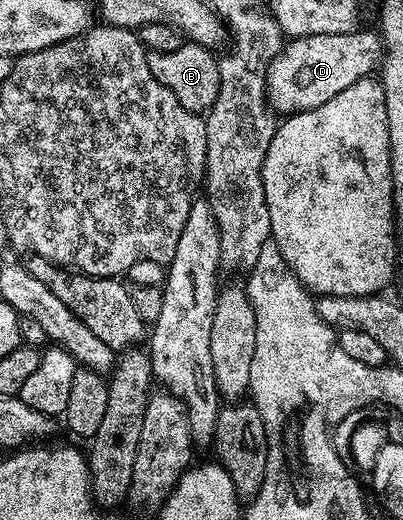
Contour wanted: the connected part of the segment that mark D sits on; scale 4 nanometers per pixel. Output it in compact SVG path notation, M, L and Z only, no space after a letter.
M361 31L290 39L269 64L265 79L265 94L274 113L292 114L323 106L323 102L331 102L335 94L343 94L347 86L372 77L383 63L385 46L376 31Z

